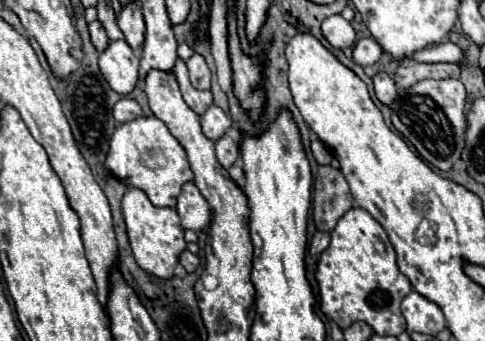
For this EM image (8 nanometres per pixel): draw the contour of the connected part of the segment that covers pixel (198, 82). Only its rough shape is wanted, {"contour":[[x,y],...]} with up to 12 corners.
{"contour":[[200,54],[186,62],[196,90],[210,88],[210,70]]}

